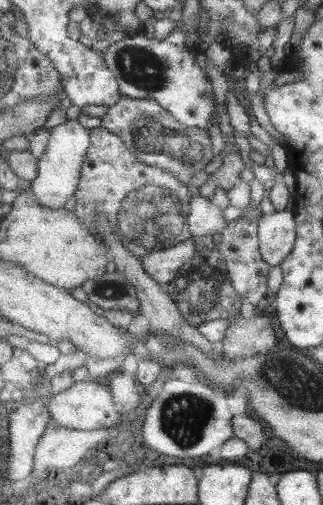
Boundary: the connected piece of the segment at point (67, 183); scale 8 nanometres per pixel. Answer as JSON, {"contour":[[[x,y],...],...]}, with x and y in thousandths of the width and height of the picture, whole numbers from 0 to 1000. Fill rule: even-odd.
{"contour":[[[241,236],[207,238],[158,255],[158,271],[142,301],[121,317],[118,352],[96,360],[105,390],[142,410],[186,414],[201,410],[223,388],[238,388],[254,350],[260,323],[272,309],[272,293],[285,285],[279,255],[251,246]]]}

